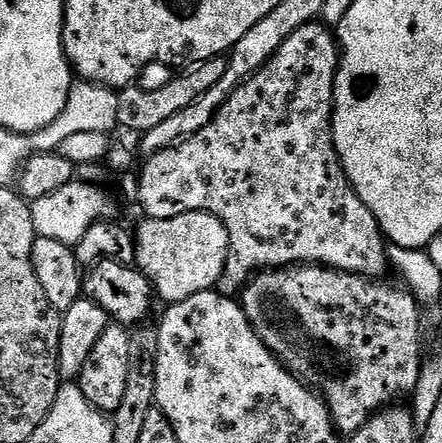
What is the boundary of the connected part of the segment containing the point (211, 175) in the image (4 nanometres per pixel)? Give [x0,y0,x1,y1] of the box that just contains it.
[140,23,390,295]

